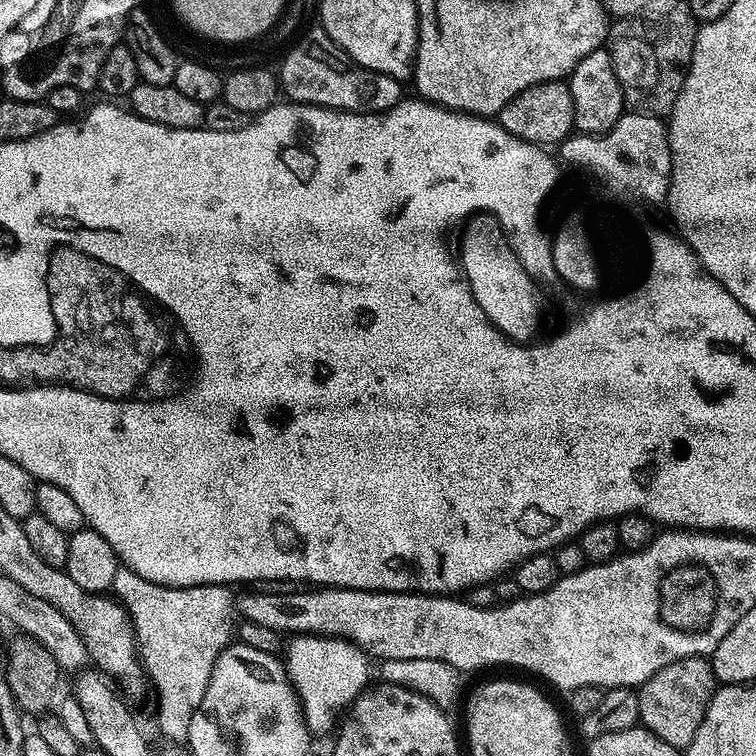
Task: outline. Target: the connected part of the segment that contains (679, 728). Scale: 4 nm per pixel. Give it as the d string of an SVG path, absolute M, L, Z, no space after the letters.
M691 656L678 662L670 662L670 666L662 666L658 674L639 685L640 724L662 738L662 742L678 750L686 749L690 742L694 742L694 734L698 734L698 726L702 726L706 706L712 701L717 687L718 681L712 672L711 659Z

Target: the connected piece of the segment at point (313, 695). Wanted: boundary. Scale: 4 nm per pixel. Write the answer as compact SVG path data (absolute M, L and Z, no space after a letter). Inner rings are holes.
M296 634L289 640L292 641L288 644L288 653L282 656L284 670L293 691L296 692L300 713L304 716L309 733L319 738L328 731L331 733L337 727L345 709L369 687L370 657L356 644L335 636ZM340 711L342 711L341 716Z

